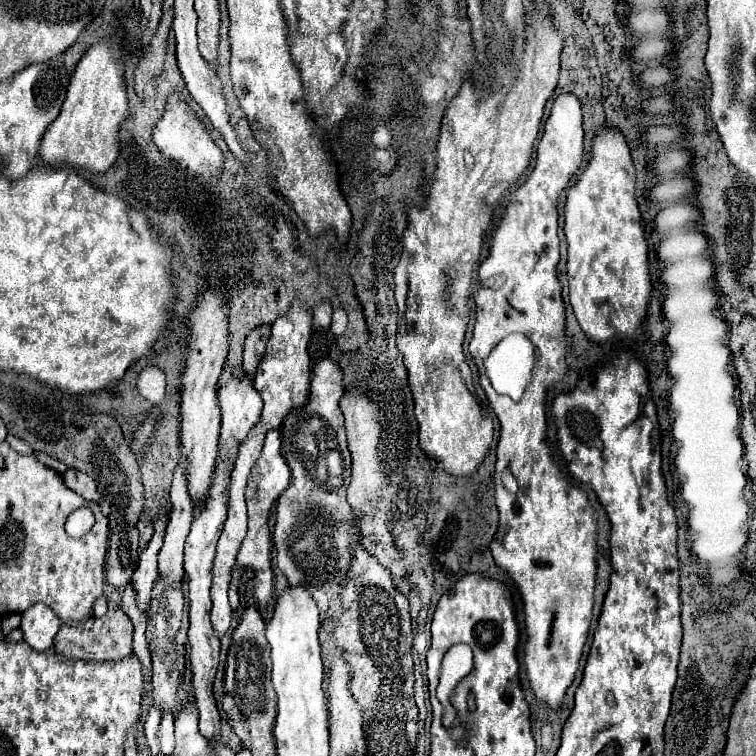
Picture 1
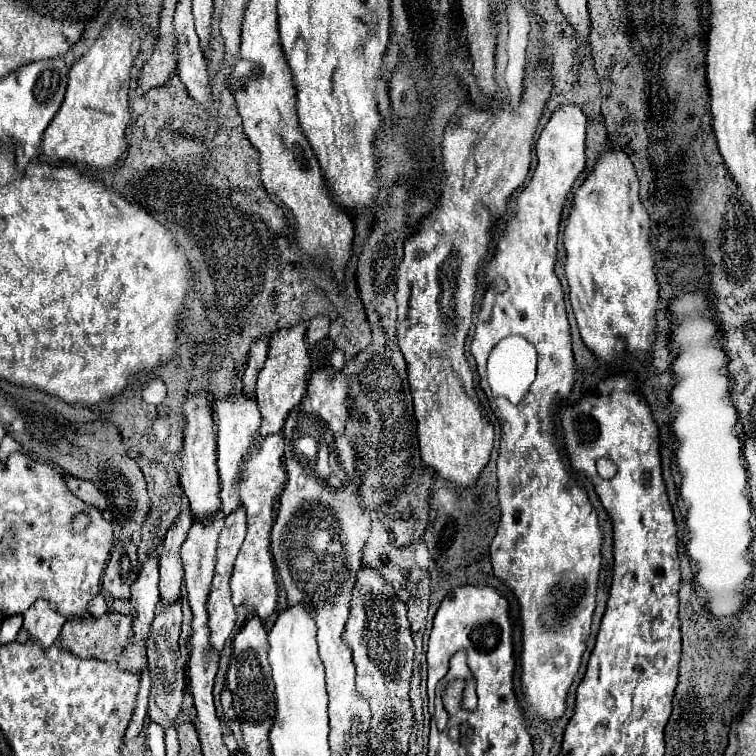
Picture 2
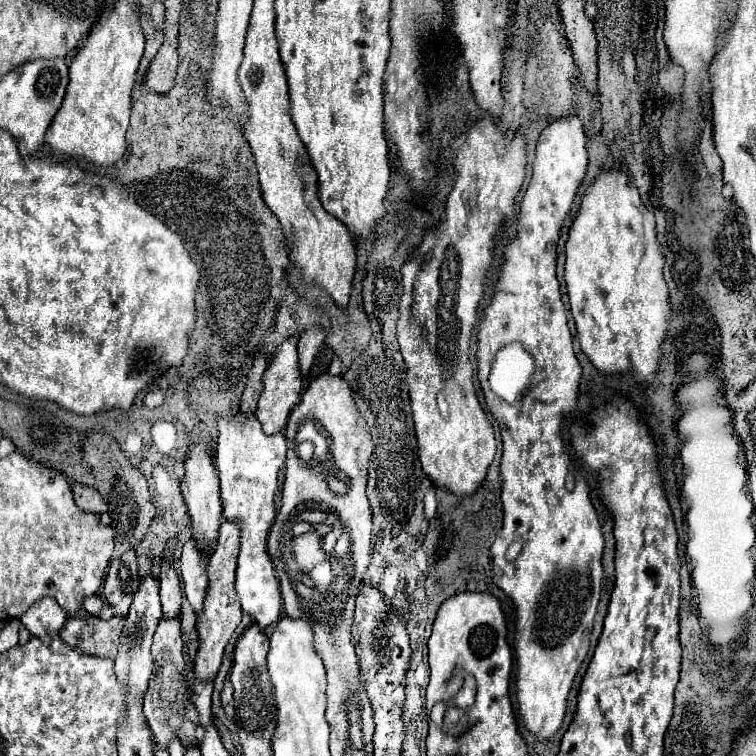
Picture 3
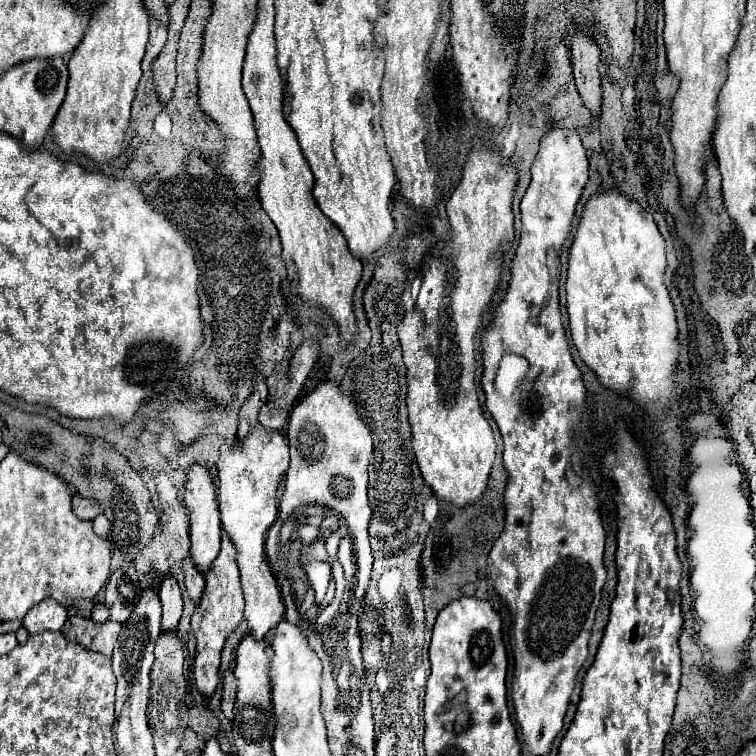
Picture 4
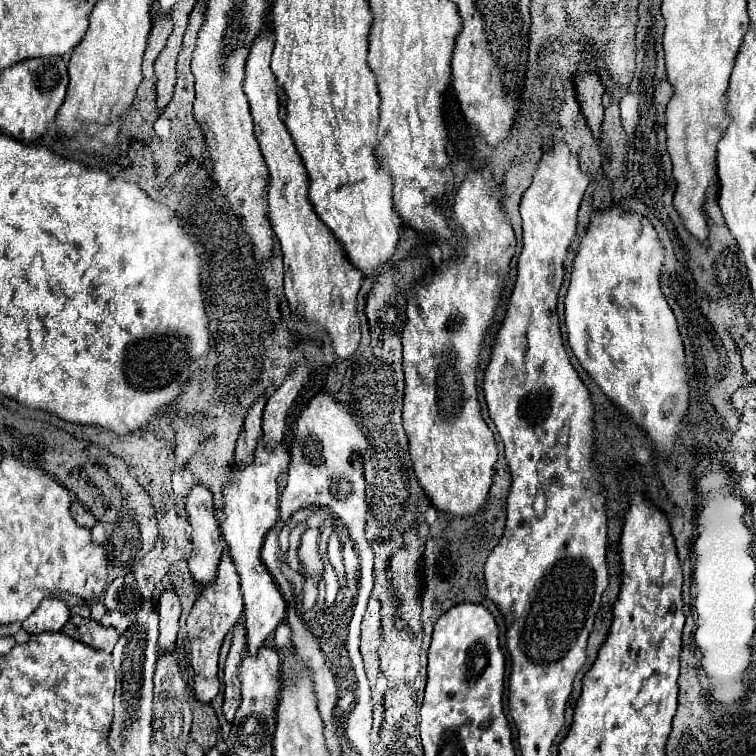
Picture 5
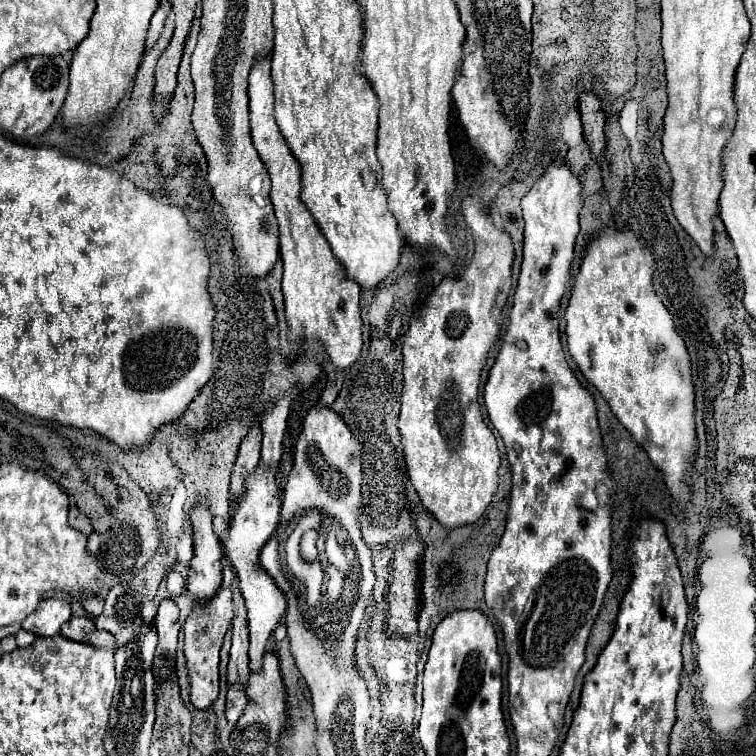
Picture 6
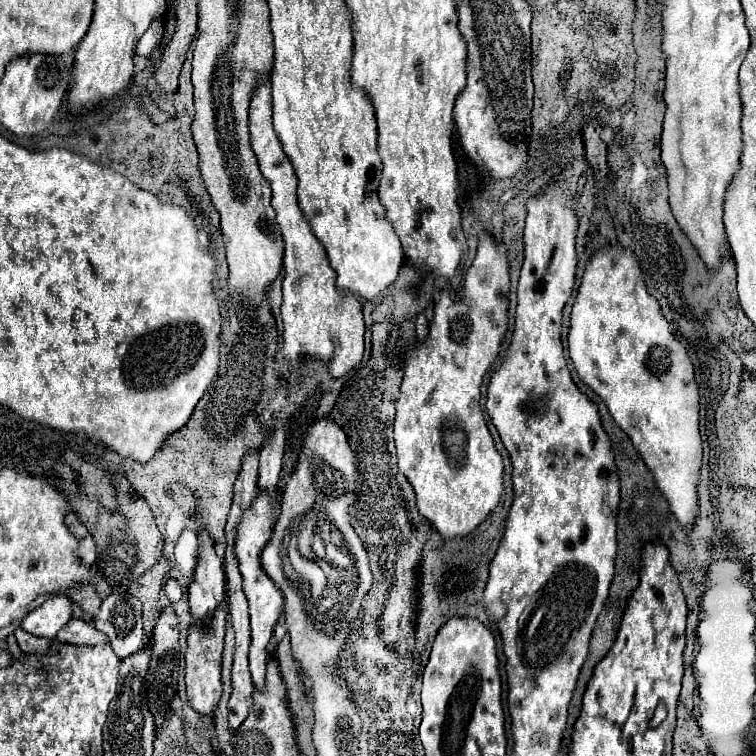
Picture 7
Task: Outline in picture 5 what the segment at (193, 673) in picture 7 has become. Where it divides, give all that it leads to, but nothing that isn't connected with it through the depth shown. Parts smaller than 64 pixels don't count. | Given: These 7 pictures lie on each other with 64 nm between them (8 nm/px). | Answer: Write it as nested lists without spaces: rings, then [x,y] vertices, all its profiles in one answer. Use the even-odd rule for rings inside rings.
[[[224,550],[220,566],[218,566],[216,582],[200,592],[200,596],[186,620],[186,632],[188,632],[188,642],[190,642],[188,660],[194,670],[194,694],[200,704],[210,704],[218,694],[218,688],[220,688],[220,682],[218,682],[220,646],[222,646],[222,640],[228,634],[228,630],[238,622],[242,610],[244,610],[244,602],[242,602],[242,594],[240,594],[240,578],[238,578],[232,558],[228,556],[228,550]]]

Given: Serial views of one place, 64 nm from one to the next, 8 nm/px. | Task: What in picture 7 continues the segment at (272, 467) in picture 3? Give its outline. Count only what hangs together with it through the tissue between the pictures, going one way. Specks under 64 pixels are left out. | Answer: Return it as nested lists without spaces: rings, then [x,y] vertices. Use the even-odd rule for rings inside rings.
[[[258,492],[258,498],[254,500],[254,504],[250,506],[250,510],[244,514],[244,518],[240,522],[240,530],[238,530],[238,536],[236,536],[236,558],[238,558],[242,578],[244,578],[244,594],[248,598],[250,626],[252,626],[252,644],[250,644],[248,660],[250,660],[252,680],[254,680],[254,686],[258,690],[262,690],[264,682],[266,682],[266,664],[268,664],[266,646],[270,642],[274,624],[276,624],[280,610],[284,606],[284,598],[282,598],[278,586],[264,574],[262,564],[260,564],[260,552],[266,546],[266,542],[270,540],[272,526],[274,526],[278,514],[280,514],[280,508],[272,506],[272,498],[266,492]]]

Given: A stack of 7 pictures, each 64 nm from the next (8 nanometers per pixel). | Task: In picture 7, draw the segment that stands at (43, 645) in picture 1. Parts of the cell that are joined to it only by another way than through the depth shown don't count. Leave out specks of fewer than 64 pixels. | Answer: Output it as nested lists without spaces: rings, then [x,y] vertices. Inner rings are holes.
[[[50,596],[42,606],[32,610],[24,622],[22,628],[34,636],[54,638],[62,626],[68,624],[72,618],[72,602],[64,596]]]

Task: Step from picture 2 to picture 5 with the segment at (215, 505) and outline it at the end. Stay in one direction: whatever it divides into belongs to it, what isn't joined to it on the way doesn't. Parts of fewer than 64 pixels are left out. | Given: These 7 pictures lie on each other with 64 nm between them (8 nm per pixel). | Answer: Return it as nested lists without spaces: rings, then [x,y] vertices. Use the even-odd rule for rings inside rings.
[[[194,486],[190,490],[188,500],[186,500],[186,512],[190,516],[190,526],[192,526],[192,554],[188,558],[188,570],[192,574],[192,580],[196,584],[200,584],[202,588],[206,588],[216,578],[220,556],[224,550],[222,534],[220,534],[220,528],[218,528],[216,518],[214,518],[214,504],[212,504],[210,490],[204,486]]]

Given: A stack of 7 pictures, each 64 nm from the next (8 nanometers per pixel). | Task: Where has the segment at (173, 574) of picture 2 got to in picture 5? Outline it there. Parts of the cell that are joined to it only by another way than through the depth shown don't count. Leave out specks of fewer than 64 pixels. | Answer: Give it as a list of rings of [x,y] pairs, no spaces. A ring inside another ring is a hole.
[[[164,590],[158,600],[160,614],[160,638],[158,638],[158,654],[168,654],[176,646],[178,620],[180,620],[180,600],[174,590]]]

